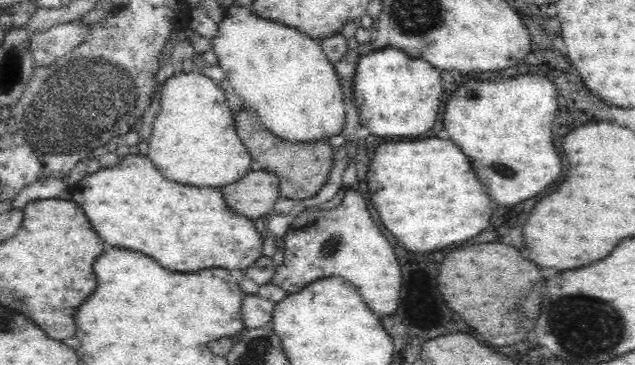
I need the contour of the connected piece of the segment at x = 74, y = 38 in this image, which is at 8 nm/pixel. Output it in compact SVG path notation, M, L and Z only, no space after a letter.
M72 21L58 23L43 31L34 31L29 38L29 49L36 67L48 66L74 50L90 36L92 24Z

